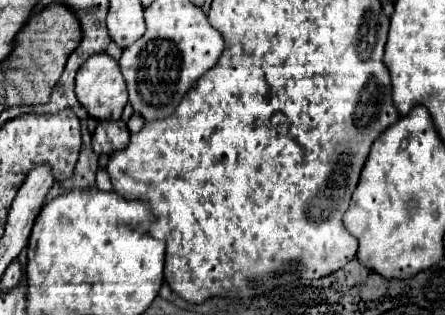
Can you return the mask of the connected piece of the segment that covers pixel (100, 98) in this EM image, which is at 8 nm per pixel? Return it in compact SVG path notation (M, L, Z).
M95 54L89 58L75 78L75 96L79 104L89 112L95 120L119 120L121 112L127 104L127 86L123 80L123 74L119 70L119 64L107 56L107 54Z

